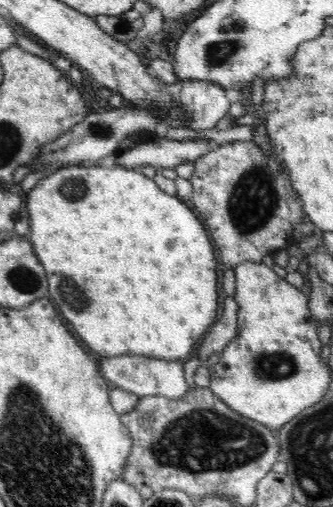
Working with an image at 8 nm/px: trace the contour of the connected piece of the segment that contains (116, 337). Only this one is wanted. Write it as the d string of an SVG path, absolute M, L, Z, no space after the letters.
M89 165L63 167L57 173L49 173L27 190L26 210L29 216L28 239L40 264L46 268L50 282L49 296L56 304L59 314L64 318L72 332L91 353L97 356L124 356L125 353L136 356L148 356L150 359L183 362L193 356L207 329L214 324L218 316L218 267L216 254L210 236L198 220L192 209L178 196L174 197L162 191L154 179L148 178L137 168L126 169L117 166L114 169L92 167Z

